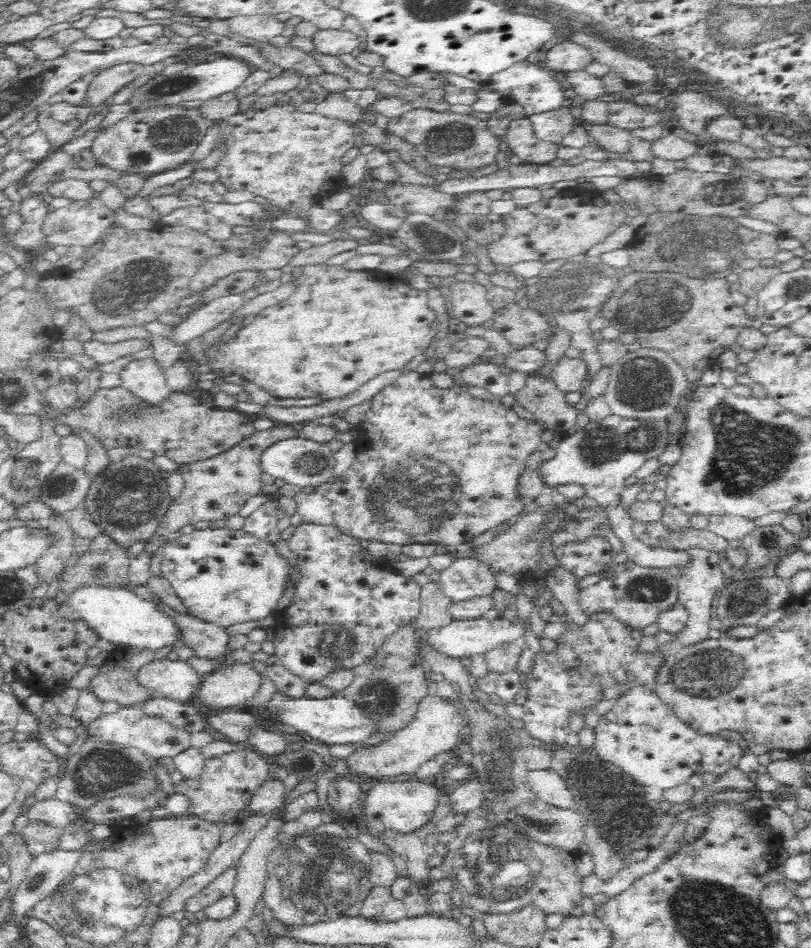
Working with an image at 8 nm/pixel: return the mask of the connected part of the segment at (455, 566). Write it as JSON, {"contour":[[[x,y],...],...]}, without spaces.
{"contour":[[[472,557],[453,559],[450,566],[436,572],[434,578],[441,582],[444,593],[453,602],[490,595],[496,589],[489,570]]]}

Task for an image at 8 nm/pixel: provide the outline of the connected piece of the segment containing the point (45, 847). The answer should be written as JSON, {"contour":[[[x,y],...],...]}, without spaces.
{"contour":[[[28,819],[22,837],[29,854],[34,857],[58,849],[61,832],[40,819]]]}

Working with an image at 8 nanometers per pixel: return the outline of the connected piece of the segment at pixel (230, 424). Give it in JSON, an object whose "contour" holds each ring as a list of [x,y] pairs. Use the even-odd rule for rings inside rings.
{"contour":[[[122,385],[112,389],[101,389],[93,397],[93,402],[84,406],[81,410],[72,410],[64,416],[61,416],[55,409],[54,413],[58,415],[58,422],[70,426],[72,431],[76,427],[84,427],[90,430],[107,451],[120,446],[139,447],[144,448],[144,450],[156,451],[156,456],[167,456],[178,464],[190,464],[228,452],[230,448],[242,443],[246,438],[251,438],[257,432],[256,426],[254,426],[256,419],[254,415],[240,413],[236,410],[210,409],[200,402],[195,394],[174,392],[166,405],[162,405],[160,408],[150,408],[145,406],[144,403],[140,403]]]}

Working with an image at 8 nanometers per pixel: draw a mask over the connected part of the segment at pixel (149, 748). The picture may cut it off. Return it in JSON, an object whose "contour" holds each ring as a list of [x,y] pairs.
{"contour":[[[137,705],[122,706],[114,714],[102,714],[88,726],[89,736],[96,736],[104,742],[120,748],[136,748],[142,755],[154,759],[173,758],[191,746],[191,734],[171,726],[168,722],[146,715]]]}

